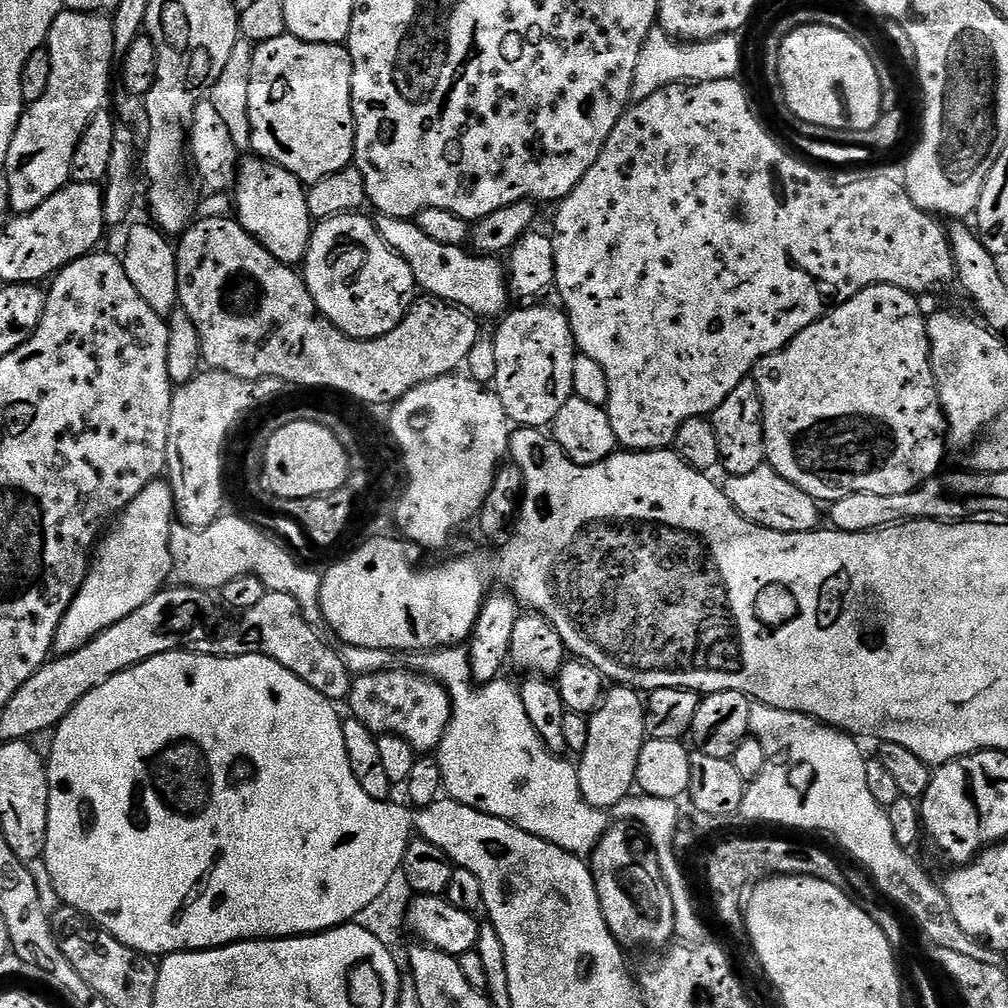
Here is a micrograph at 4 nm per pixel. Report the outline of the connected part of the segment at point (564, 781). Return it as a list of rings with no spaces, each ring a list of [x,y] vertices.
[[[464,646],[439,647],[421,655],[419,660],[419,671],[425,676],[431,676],[437,684],[443,684],[452,700],[450,724],[438,749],[447,799],[462,802],[462,806],[470,806],[482,814],[502,818],[526,830],[526,834],[534,834],[562,850],[574,853],[575,856],[581,857],[593,852],[596,843],[610,827],[609,813],[590,806],[586,798],[582,798],[576,773],[577,765],[573,761],[571,764],[570,761],[563,760],[563,755],[552,752],[546,742],[542,742],[530,723],[526,706],[522,706],[519,687],[504,680],[505,678],[477,686],[470,674],[468,649]]]

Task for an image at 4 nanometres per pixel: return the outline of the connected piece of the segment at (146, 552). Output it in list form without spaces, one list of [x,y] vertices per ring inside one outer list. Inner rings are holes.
[[[157,482],[146,486],[130,506],[126,506],[118,519],[107,529],[106,535],[97,543],[94,555],[88,565],[88,573],[72,600],[70,610],[62,618],[56,635],[55,651],[61,656],[70,654],[86,642],[90,642],[102,630],[122,622],[126,614],[134,614],[138,606],[146,606],[169,583],[171,572],[170,534],[174,523],[174,505],[172,488],[166,482]]]

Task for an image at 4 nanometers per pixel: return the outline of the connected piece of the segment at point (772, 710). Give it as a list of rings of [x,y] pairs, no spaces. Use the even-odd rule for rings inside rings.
[[[753,703],[750,710],[750,733],[758,742],[762,742],[762,750],[766,750],[766,766],[762,766],[762,774],[757,780],[751,781],[744,789],[739,810],[741,817],[757,820],[760,824],[781,824],[784,828],[805,828],[808,832],[829,832],[880,883],[881,894],[889,896],[897,909],[905,908],[912,915],[921,934],[933,940],[931,943],[935,947],[967,954],[969,958],[986,962],[990,966],[1005,967],[1005,953],[995,952],[973,936],[968,936],[966,930],[958,926],[954,914],[950,914],[950,902],[946,902],[943,887],[939,883],[928,884],[927,878],[920,876],[920,864],[912,857],[913,853],[898,846],[898,838],[894,838],[887,811],[874,802],[874,794],[870,794],[870,786],[866,782],[868,760],[860,753],[856,745],[859,743],[849,733],[841,732],[839,728],[829,728],[813,716],[758,703]]]

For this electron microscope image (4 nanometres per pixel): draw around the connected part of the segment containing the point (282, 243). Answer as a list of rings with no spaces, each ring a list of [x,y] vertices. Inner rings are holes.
[[[265,158],[245,159],[234,185],[234,212],[240,224],[283,264],[300,266],[308,255],[314,221],[308,209],[305,185],[290,170]],[[248,160],[248,161],[247,161]]]

